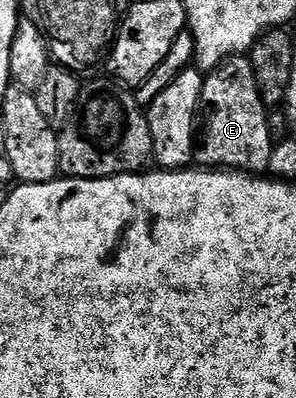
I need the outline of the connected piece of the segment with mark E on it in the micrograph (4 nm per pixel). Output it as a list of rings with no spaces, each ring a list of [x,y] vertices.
[[[247,56],[229,57],[205,76],[199,112],[208,113],[208,118],[205,121],[203,118],[196,139],[194,161],[197,166],[253,175],[268,173],[273,146],[267,127],[269,110],[260,97],[254,67]]]

